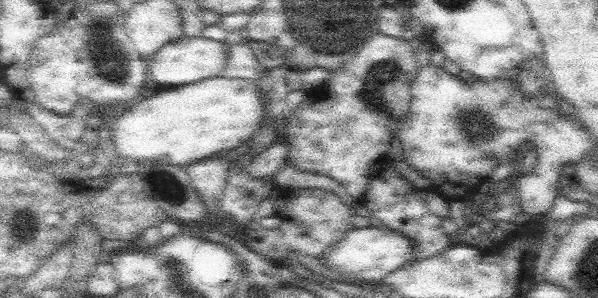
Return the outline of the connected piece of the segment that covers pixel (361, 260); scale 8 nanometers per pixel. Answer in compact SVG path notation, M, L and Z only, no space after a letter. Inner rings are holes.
M378 225L364 228L353 228L344 238L331 246L319 261L325 263L331 271L345 275L345 277L355 277L363 281L381 282L383 277L401 269L408 261L413 260L417 254L417 249L413 241L389 227Z

